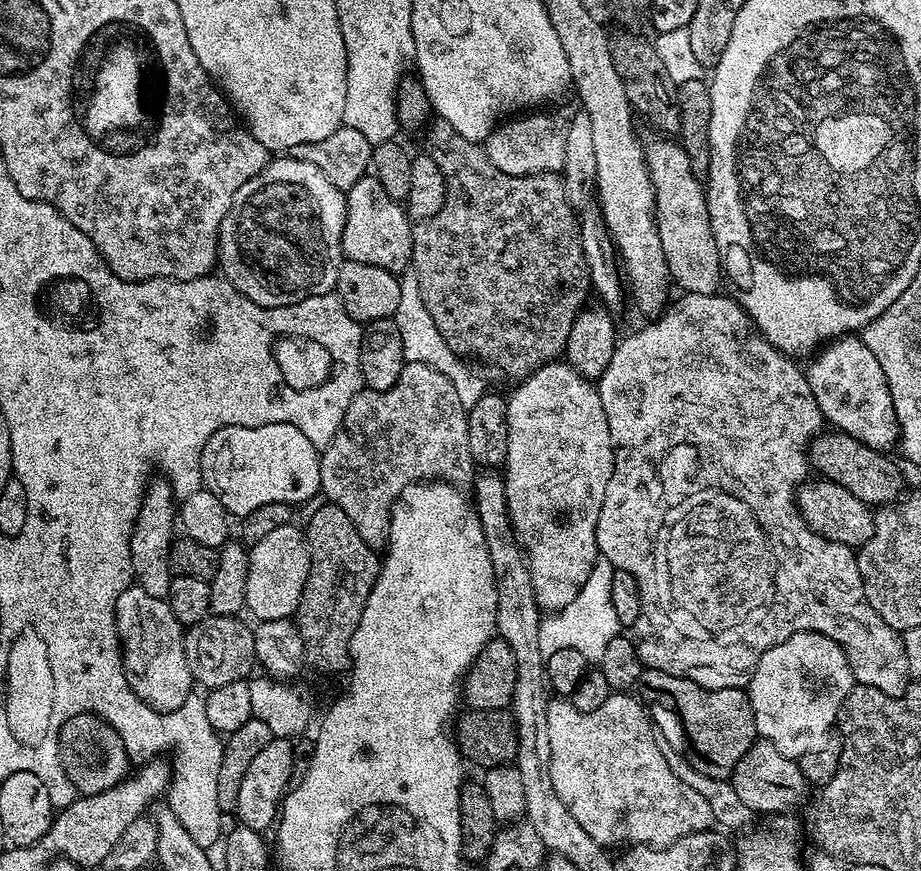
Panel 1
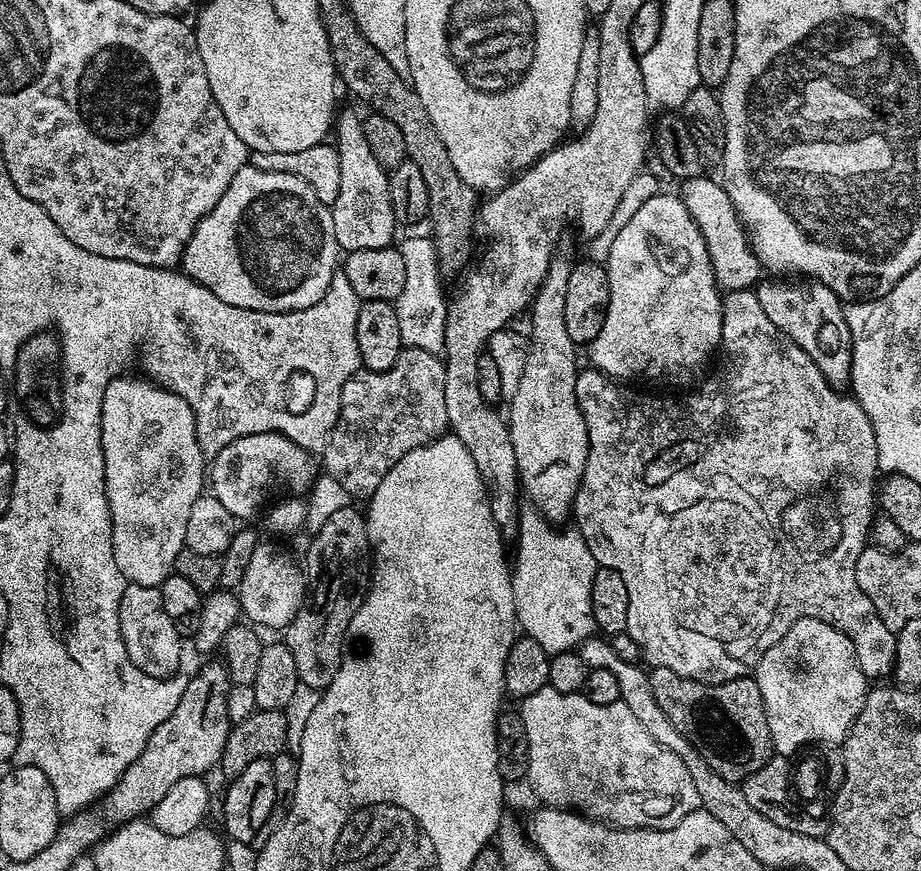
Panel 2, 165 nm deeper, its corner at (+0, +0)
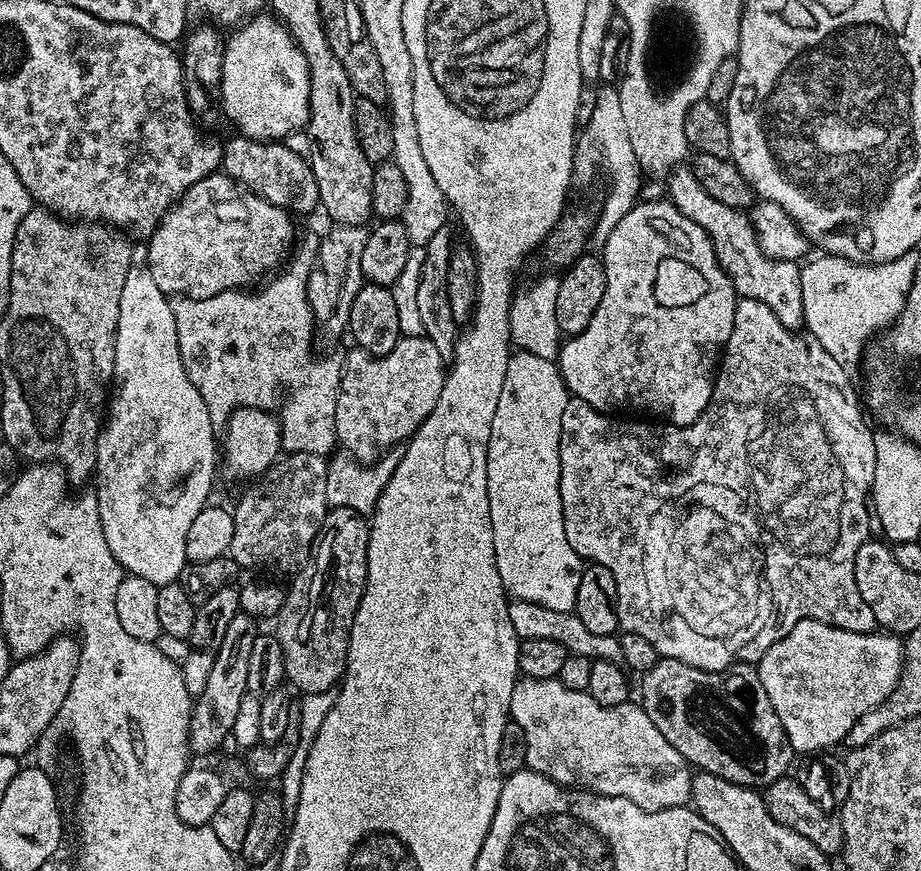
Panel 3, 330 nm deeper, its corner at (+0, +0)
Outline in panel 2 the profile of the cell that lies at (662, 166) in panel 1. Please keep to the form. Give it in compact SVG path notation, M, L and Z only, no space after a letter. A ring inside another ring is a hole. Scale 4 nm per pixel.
M705 174L683 181L682 199L690 217L700 228L702 238L705 239L716 285L725 293L743 292L751 289L761 279L762 265L756 257L756 250L748 239L748 233L736 212L736 207L730 202L727 188L719 179L711 180L710 176Z

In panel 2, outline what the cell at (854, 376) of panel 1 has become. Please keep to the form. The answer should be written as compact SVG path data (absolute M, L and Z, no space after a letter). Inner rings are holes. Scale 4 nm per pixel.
M792 278L768 279L772 280L761 279L754 288L758 306L766 310L766 318L770 318L774 326L781 328L795 344L802 346L802 350L806 350L806 354L810 354L810 362L814 362L814 366L822 370L826 382L830 382L834 388L847 389L852 379L852 339L850 338L850 326L844 317L845 305L840 297L836 296L834 290L830 290L825 284L797 282Z

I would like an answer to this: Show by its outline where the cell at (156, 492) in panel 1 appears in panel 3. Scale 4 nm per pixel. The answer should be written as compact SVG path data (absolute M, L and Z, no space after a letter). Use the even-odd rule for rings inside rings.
M133 266L126 274L126 282L122 285L122 302L118 302L118 326L116 327L116 353L114 354L114 366L116 367L116 375L114 377L114 391L110 396L110 403L106 408L104 423L100 430L100 437L96 443L96 470L94 473L94 491L96 501L98 502L98 518L102 522L102 534L106 534L106 546L110 546L110 554L114 554L114 558L119 562L121 568L129 576L137 576L138 578L146 578L146 582L154 582L155 584L174 584L177 583L184 569L184 565L189 563L186 554L186 534L189 533L189 527L193 523L194 518L209 503L208 495L212 492L212 479L215 478L216 472L218 476L218 432L212 427L210 422L210 410L206 410L206 402L202 402L202 394L198 390L198 386L194 386L194 382L190 382L190 378L186 374L186 370L182 366L182 354L178 350L178 326L174 322L174 310L172 309L172 300L167 292L158 290L158 282L154 282L154 274L150 274L150 270L146 266Z

